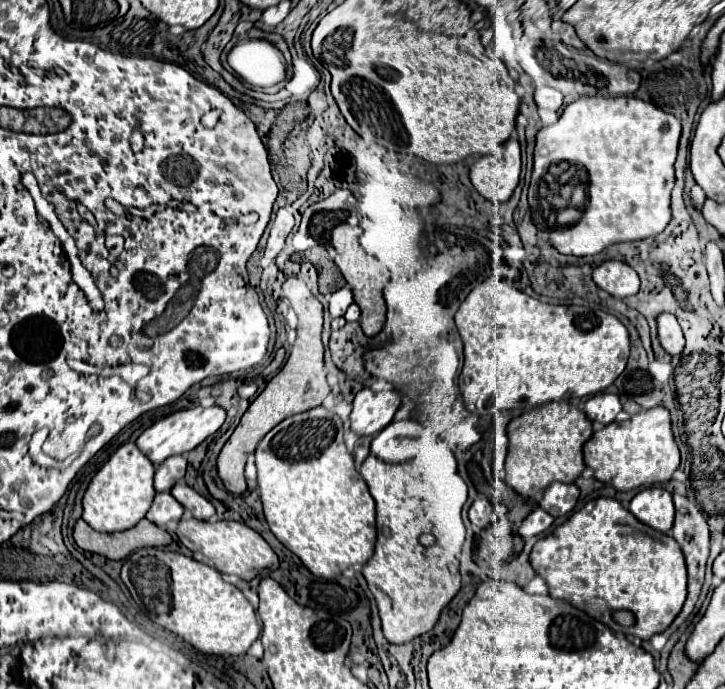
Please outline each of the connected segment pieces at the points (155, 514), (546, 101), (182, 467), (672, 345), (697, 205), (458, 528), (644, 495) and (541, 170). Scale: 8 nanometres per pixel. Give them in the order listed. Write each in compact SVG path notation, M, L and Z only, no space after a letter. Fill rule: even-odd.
M158 493L146 519L150 519L154 525L166 528L168 532L176 534L176 528L184 515L184 507L170 495L170 493ZM174 521L174 525L169 525Z
M538 87L536 93L534 93L534 101L540 109L550 109L550 111L558 111L564 103L564 95L558 91L558 89L552 89L552 87Z
M182 455L166 459L162 465L158 465L156 477L154 477L156 491L172 491L176 481L180 481L186 475L186 467L188 467L188 461Z
M670 313L658 315L658 339L660 339L660 345L670 355L680 355L684 351L686 339L684 339L682 329L674 315L670 315Z
M696 184L690 190L689 197L691 199L691 202L694 206L694 208L697 211L701 211L704 201L706 199L706 194L705 194L704 190L699 185Z
M446 443L404 463L382 463L370 455L360 473L376 499L378 515L376 549L362 573L378 603L384 637L396 645L408 643L436 625L440 611L460 589L454 561L466 539L462 507L468 499L468 487L458 475L454 453ZM382 529L390 529L390 535L382 535ZM422 533L434 535L435 543L422 545Z
M650 487L640 491L630 501L630 511L646 525L656 531L668 533L674 523L674 503L672 493L662 487Z
M634 95L576 99L554 125L542 127L536 135L534 171L528 189L534 225L548 235L560 253L576 257L596 255L612 243L662 233L672 219L670 193L680 133L682 123L678 117Z

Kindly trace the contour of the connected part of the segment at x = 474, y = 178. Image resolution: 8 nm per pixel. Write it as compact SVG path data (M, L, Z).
M516 139L508 141L498 153L478 157L470 167L470 181L474 189L496 203L506 203L520 181L520 145Z

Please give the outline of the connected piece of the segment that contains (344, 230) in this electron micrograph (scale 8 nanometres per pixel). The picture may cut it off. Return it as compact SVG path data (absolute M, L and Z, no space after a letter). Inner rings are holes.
M340 223L340 225L334 227L334 231L332 231L332 245L336 249L334 263L338 265L338 269L342 271L344 279L348 281L348 285L350 285L350 289L354 293L354 303L362 311L360 327L362 327L364 335L374 337L384 327L384 319L386 319L386 303L384 303L384 297L382 297L382 289L386 285L386 277L380 273L376 261L372 261L372 257L360 247L360 243L358 243L360 235L362 235L362 229L360 227L352 227L348 223Z

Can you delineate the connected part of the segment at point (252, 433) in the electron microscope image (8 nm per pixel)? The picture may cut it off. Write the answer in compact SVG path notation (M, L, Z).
M298 277L286 279L282 289L290 299L292 309L298 315L298 327L296 327L298 339L294 341L290 357L284 363L284 367L268 381L266 389L250 403L240 425L234 429L232 437L226 441L226 445L218 455L218 475L224 487L236 495L242 495L248 489L244 479L244 465L246 465L244 459L248 453L256 451L264 435L286 417L322 405L322 401L330 395L330 385L326 381L326 369L324 369L324 345L320 337L322 335L322 303L312 295L306 283Z

